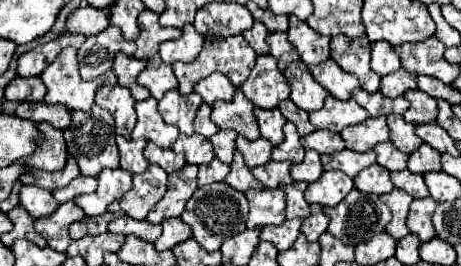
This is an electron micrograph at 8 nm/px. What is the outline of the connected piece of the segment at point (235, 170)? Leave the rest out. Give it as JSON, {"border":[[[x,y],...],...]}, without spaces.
{"border":[[[240,152],[234,154],[234,162],[230,164],[230,174],[226,176],[224,182],[230,184],[232,188],[240,190],[240,192],[246,192],[246,190],[250,190],[250,188],[262,188],[262,184],[252,176],[250,168],[246,168]]]}

